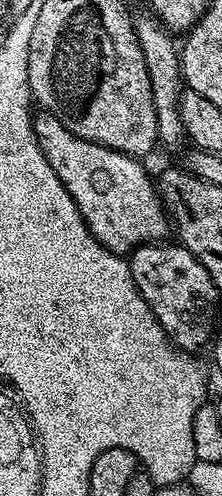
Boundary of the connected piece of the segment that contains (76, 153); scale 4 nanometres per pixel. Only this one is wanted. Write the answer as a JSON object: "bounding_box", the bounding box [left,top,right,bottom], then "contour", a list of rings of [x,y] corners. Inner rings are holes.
{"bounding_box":[33,110,167,254],"contour":[[[44,110],[34,115],[33,129],[39,150],[43,150],[43,158],[47,158],[59,182],[65,184],[67,194],[71,194],[83,222],[104,248],[128,254],[143,244],[166,239],[167,217],[157,194],[157,185],[138,157],[87,142],[71,134],[71,130],[67,130],[55,114]]]}

